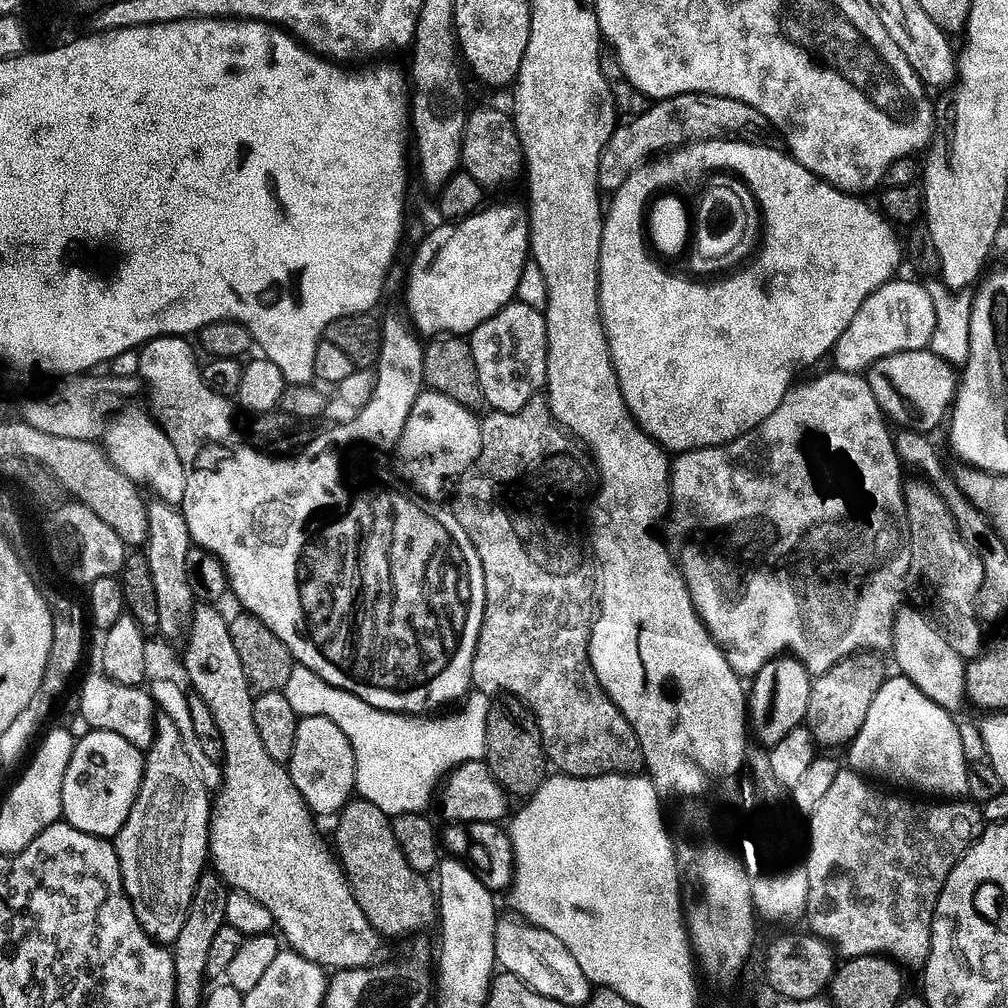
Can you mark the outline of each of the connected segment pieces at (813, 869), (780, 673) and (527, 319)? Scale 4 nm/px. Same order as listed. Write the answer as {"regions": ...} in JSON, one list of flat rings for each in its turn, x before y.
{"regions":[[[841,770,838,778,834,778,834,786,822,802,814,810,814,814,807,821,808,824,808,860,803,861,808,872,810,882,810,898,806,921,810,927,811,935,819,936,827,944,832,945,844,960,853,960,863,956,886,956,895,960,905,970,923,969,930,958,930,942,932,941,932,923,934,922,934,910,938,906,938,898,958,862,968,852,968,849,976,843,985,827,985,821,981,809,972,802,924,802,919,804,916,800,907,800,904,796,891,796,880,788,875,788,871,779,865,778,861,773,851,770]],[[793,656,776,657,759,669,750,688,749,721,763,747,777,745,791,730,805,723,813,681,808,668]],[[519,302,507,304,494,318,478,325,470,343,484,403,492,412,503,412,505,416,518,414,526,402,547,389,548,324,543,312]]]}

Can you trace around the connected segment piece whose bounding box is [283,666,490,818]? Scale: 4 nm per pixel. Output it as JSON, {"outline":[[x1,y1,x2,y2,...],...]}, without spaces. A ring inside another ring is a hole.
{"outline":[[293,667,290,674,290,682,283,690,284,697,294,706,296,715,325,716,332,719,346,734,350,746,353,747,356,759,356,786,355,791,363,799,369,800,378,810,382,810,390,818,401,816,404,812,423,813,428,799,441,787,442,778,462,764,468,764,471,760,484,760,486,756,486,726,490,711,489,697,481,692,473,691,463,701,461,710,457,716,448,716,445,720,440,718,417,718,411,714,398,712,383,712,350,694,341,688,335,688,327,684,318,674,314,674,308,668]]}

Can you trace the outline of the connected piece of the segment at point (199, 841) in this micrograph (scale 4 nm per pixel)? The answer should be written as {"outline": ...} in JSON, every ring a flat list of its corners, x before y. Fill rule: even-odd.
{"outline":[[159,715,155,729,156,739,146,752,140,793,130,810,130,818,126,818,126,826,122,826,120,833,114,837,114,843,124,889,142,930,157,944,172,946,178,934,182,934,182,926,186,926,190,906,196,897,196,887,210,860,208,830,214,804,210,799,210,789,201,782,190,762,190,754,186,754,186,746,182,746,182,734,178,734,173,720]]}

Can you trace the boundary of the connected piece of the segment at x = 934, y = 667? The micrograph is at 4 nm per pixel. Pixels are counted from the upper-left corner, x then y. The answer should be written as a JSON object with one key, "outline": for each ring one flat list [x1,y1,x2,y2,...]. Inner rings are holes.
{"outline":[[901,611,896,617,891,651,896,652,896,664,900,667,897,668,899,675,914,682,914,686,918,686,918,690,922,690,926,698,938,702,938,706,956,714,959,713,959,708,966,704,968,695,964,677,966,661,958,654,958,650,954,650,947,635,937,625,936,628,932,625,931,618,923,616,920,612]]}

